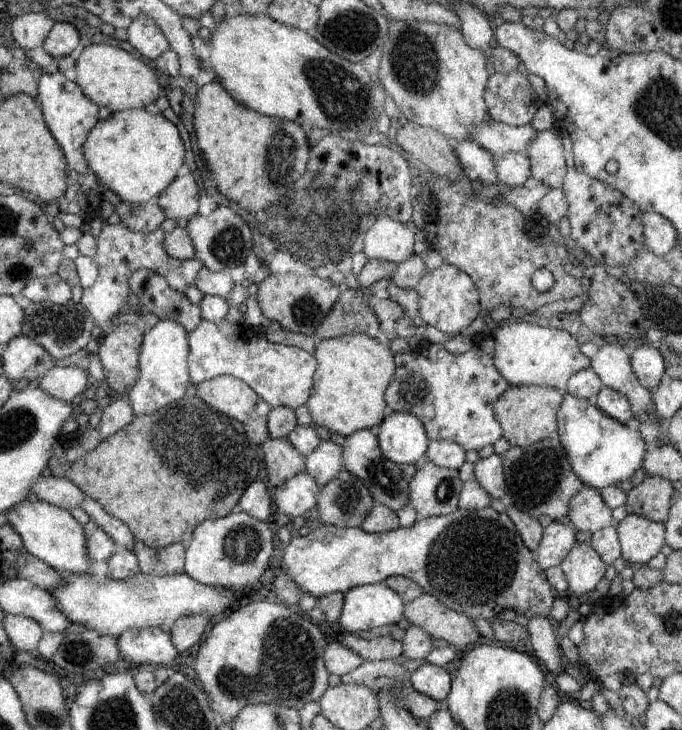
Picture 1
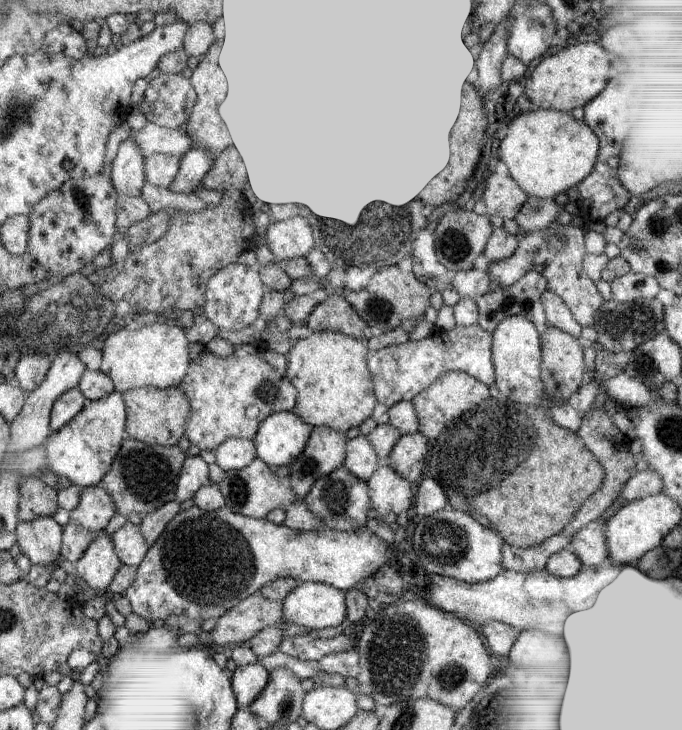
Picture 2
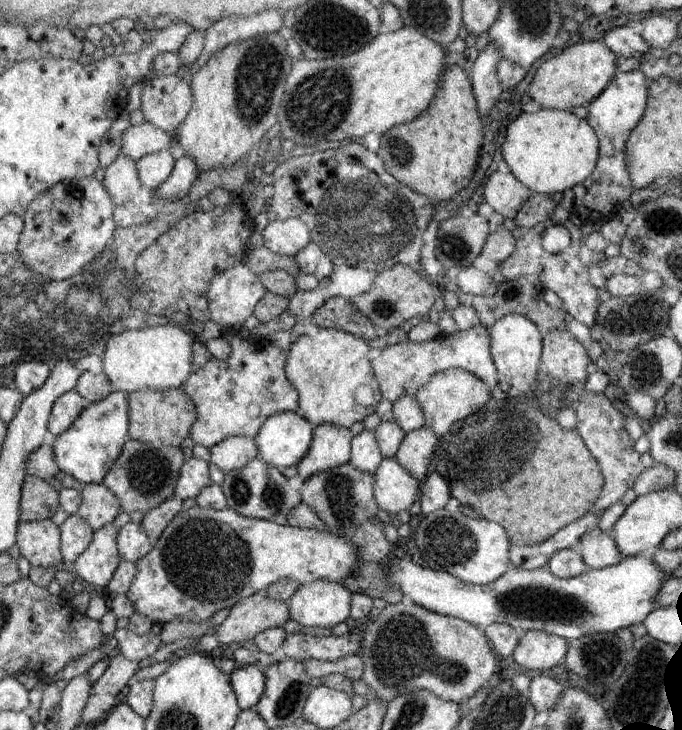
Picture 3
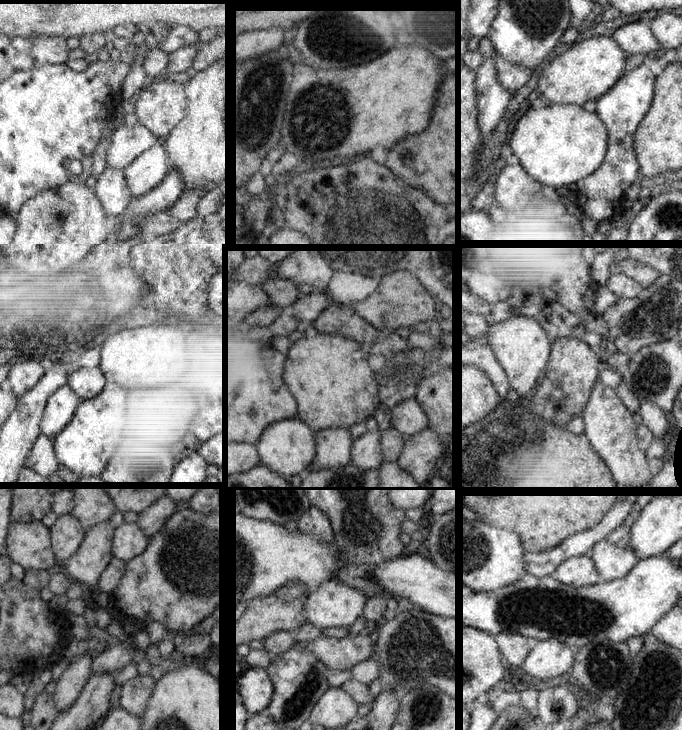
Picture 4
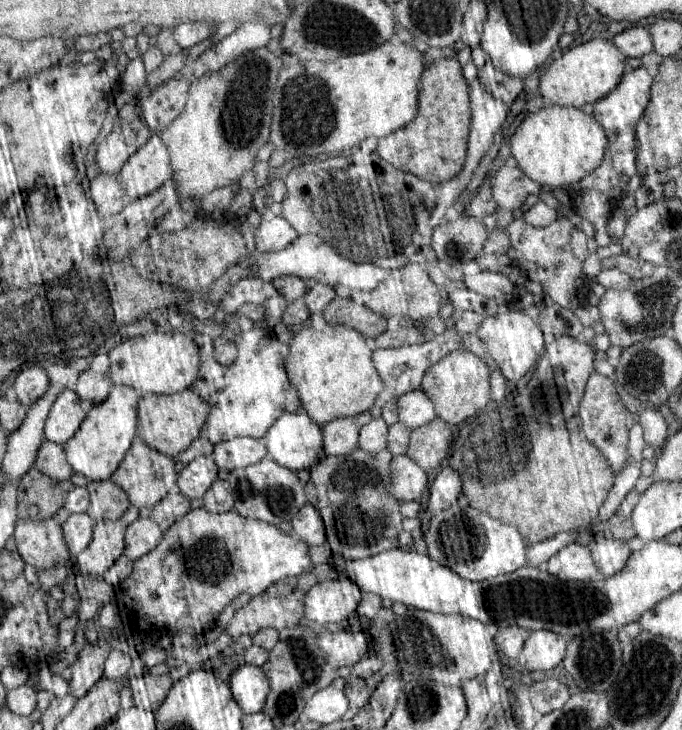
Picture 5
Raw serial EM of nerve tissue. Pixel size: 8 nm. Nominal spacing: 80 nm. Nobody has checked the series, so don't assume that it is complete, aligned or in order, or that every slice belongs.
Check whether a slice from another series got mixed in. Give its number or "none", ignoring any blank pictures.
none

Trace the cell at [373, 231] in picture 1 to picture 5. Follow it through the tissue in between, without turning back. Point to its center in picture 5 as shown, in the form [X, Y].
[274, 236]

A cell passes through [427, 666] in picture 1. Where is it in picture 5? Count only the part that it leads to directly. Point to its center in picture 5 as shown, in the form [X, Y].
[249, 684]

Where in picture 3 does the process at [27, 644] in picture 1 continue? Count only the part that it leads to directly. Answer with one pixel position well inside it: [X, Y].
[672, 625]

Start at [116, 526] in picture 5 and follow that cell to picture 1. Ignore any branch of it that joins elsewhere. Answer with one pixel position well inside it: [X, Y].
[583, 569]

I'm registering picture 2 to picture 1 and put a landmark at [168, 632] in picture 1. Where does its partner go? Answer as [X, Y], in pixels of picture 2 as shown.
[513, 632]

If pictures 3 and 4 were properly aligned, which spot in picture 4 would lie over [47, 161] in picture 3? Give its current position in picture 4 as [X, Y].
[44, 164]

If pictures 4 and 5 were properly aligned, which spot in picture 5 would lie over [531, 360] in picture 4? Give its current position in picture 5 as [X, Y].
[524, 356]

